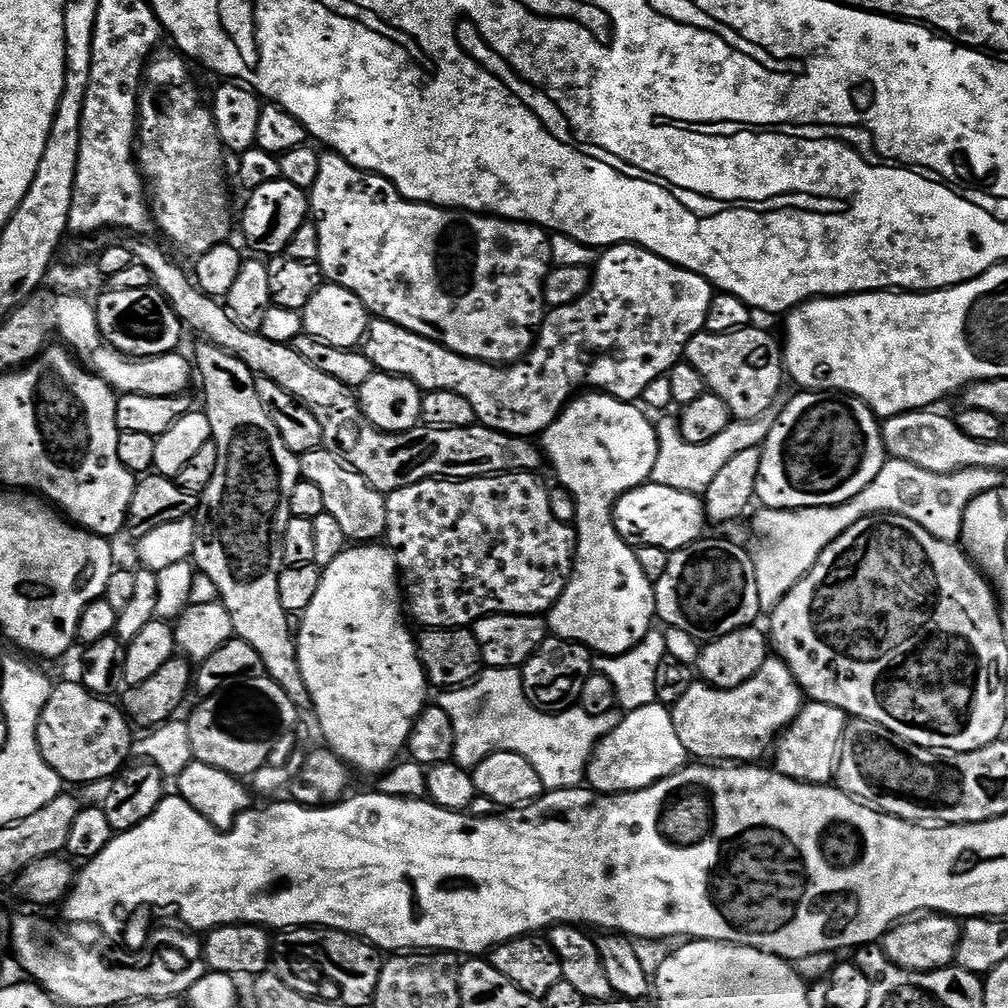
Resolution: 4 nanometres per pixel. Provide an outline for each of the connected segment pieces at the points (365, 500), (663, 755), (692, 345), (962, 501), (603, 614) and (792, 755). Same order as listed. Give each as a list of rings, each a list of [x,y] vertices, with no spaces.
[[[321,446],[310,450],[300,457],[300,475],[305,480],[314,482],[318,490],[322,490],[322,498],[326,502],[324,510],[334,514],[334,518],[342,526],[346,538],[350,542],[376,542],[384,536],[386,530],[386,496],[379,492],[362,474],[349,468],[339,455],[329,452]]]
[[[657,702],[633,712],[624,712],[622,722],[618,722],[618,726],[614,726],[614,730],[597,744],[592,761],[588,763],[586,784],[593,792],[606,796],[637,792],[674,774],[689,760],[686,746],[682,746],[682,738],[678,738],[678,730],[674,730],[671,711]]]
[[[756,327],[740,328],[717,336],[702,331],[688,343],[687,363],[702,374],[707,391],[722,398],[737,420],[756,420],[764,412],[771,411],[784,380],[786,384],[781,341]]]
[[[888,458],[885,459],[882,470],[878,470],[878,478],[874,478],[874,482],[870,482],[870,486],[866,486],[866,490],[862,490],[862,494],[854,494],[854,498],[850,498],[838,506],[826,506],[825,508],[761,507],[760,513],[753,518],[752,522],[762,536],[756,542],[756,552],[754,548],[751,553],[758,582],[761,609],[776,608],[782,597],[812,569],[814,562],[818,562],[822,550],[826,550],[826,546],[830,546],[830,542],[834,542],[834,538],[838,538],[850,526],[854,526],[854,522],[867,516],[879,516],[882,512],[893,512],[895,516],[905,516],[918,522],[918,526],[922,526],[922,530],[930,530],[930,534],[934,534],[934,538],[942,538],[946,542],[954,544],[959,541],[962,534],[962,518],[966,514],[966,506],[970,506],[970,502],[974,502],[974,498],[1001,487],[1001,484],[1001,473],[986,468],[963,468],[957,472],[938,474],[930,470],[922,470],[922,466],[916,466],[914,462]]]
[[[599,390],[577,395],[568,401],[553,422],[539,437],[538,443],[556,471],[559,487],[568,488],[576,497],[576,562],[572,576],[562,590],[556,605],[546,613],[546,623],[553,637],[585,644],[589,652],[601,656],[626,654],[648,632],[653,631],[656,614],[656,589],[653,581],[642,574],[638,566],[636,548],[626,543],[618,534],[612,517],[613,498],[629,492],[638,485],[651,481],[654,462],[658,462],[658,438],[656,424],[648,421],[649,413],[635,403],[606,396]]]
[[[805,703],[791,724],[780,733],[774,745],[775,771],[803,784],[831,785],[836,779],[836,766],[840,763],[840,743],[849,719],[846,713],[838,710],[838,706]]]

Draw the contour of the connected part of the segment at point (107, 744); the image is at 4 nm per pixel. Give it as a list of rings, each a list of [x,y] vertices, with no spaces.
[[[79,682],[57,683],[53,687],[50,702],[46,702],[46,710],[42,710],[42,718],[38,722],[38,746],[42,750],[42,758],[46,758],[48,765],[59,774],[65,785],[111,781],[129,763],[128,755],[131,757],[134,752],[134,728],[123,707],[119,703],[112,703],[116,702],[103,696],[95,696]]]

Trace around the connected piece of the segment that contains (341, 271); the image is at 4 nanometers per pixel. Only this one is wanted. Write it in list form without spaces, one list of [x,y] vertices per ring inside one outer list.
[[[328,150],[318,162],[318,182],[310,189],[310,216],[318,226],[318,261],[324,271],[325,281],[346,286],[368,307],[373,317],[389,320],[411,332],[425,332],[432,339],[444,344],[456,354],[462,354],[471,360],[482,360],[487,364],[507,366],[524,359],[532,345],[536,343],[536,333],[546,315],[544,303],[544,283],[548,277],[552,263],[552,241],[549,233],[536,224],[525,224],[523,220],[505,220],[491,214],[462,212],[450,208],[440,208],[436,204],[419,204],[416,200],[408,200],[384,176],[375,176],[372,172],[363,172],[344,156]]]

